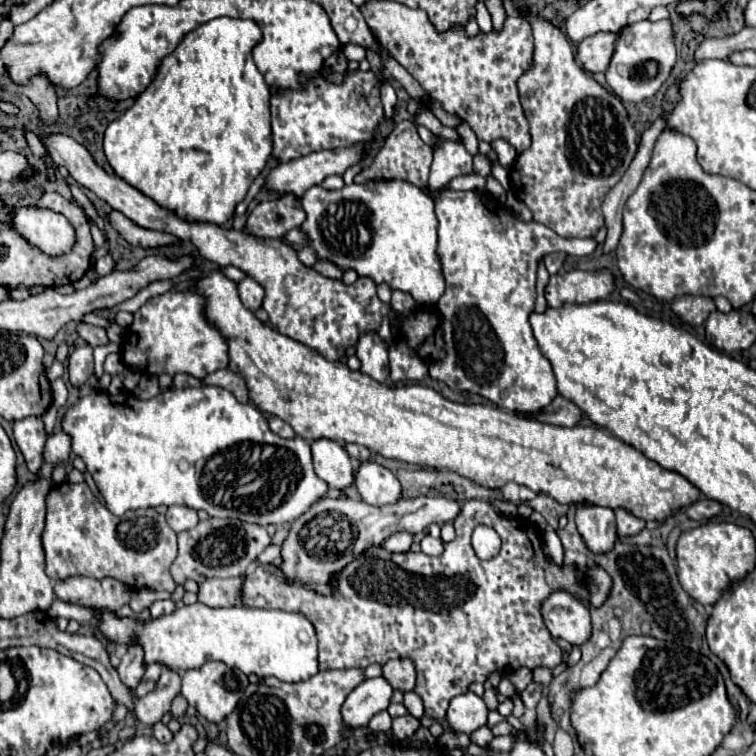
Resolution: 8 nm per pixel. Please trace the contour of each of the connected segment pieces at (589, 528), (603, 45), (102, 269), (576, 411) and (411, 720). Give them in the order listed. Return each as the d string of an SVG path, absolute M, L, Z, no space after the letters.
M580 504L576 510L576 526L584 544L594 554L608 554L616 542L616 520L610 508L592 508Z
M598 32L596 36L584 38L576 48L576 54L574 54L576 62L590 74L604 72L612 58L612 52L616 46L616 36L618 34Z
M106 254L104 258L100 258L100 260L96 262L96 272L98 272L100 276L106 276L106 274L110 274L110 272L114 270L114 266L116 266L116 260L112 258L112 254Z
M556 396L556 400L552 400L552 404L548 406L548 412L540 412L540 416L534 418L556 426L576 426L582 418L582 410L568 398Z
M406 714L402 718L394 718L392 720L392 732L400 740L410 738L418 728L420 728L420 720L416 720L412 714Z

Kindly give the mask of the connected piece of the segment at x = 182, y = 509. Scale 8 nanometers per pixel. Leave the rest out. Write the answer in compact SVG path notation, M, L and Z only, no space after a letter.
M170 506L166 512L166 520L174 532L182 532L198 524L198 514L188 506Z

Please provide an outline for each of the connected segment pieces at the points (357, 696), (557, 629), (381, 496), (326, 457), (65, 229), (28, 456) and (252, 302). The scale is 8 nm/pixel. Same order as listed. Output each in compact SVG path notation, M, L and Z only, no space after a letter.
M384 676L366 678L350 692L348 700L344 702L344 708L342 708L344 722L352 724L352 728L368 726L372 716L376 716L378 712L390 706L392 692L394 688Z
M554 590L542 604L542 616L552 636L582 644L590 636L588 608L568 590Z
M362 462L356 470L356 488L364 502L374 506L394 504L400 498L398 478L376 462Z
M316 440L312 444L314 470L316 474L336 490L346 490L352 486L352 462L342 446L332 440Z
M20 208L16 210L14 226L30 244L36 244L50 256L64 254L68 248L72 248L72 226L60 214L36 208Z
M28 416L28 418L16 420L12 434L28 464L28 470L32 474L38 474L44 464L44 442L46 442L42 418Z
M246 276L244 280L240 280L240 282L238 282L238 294L240 294L242 304L244 304L248 310L256 312L256 310L262 306L264 290L262 290L262 286L260 286L254 278Z

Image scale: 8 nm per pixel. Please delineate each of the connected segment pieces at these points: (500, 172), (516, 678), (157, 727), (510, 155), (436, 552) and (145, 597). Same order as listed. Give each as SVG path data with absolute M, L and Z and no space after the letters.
M498 162L492 168L492 175L502 184L506 192L512 190L512 184L510 181L509 173Z
M518 668L516 674L510 674L510 680L512 680L512 684L516 686L516 690L522 692L524 688L532 682L532 670L528 670L528 668Z
M157 722L152 726L153 736L160 742L168 743L172 740L173 733L169 728L162 724L162 722Z
M497 139L491 143L497 153L500 164L513 164L518 156L516 150L504 139Z
M426 536L422 540L422 552L428 554L428 556L440 556L444 552L444 544L442 544L442 540L436 540L432 536Z
M148 588L146 590L134 590L132 600L130 600L130 608L136 614L140 614L142 610L150 608L156 600L166 600L166 598L170 598L168 592L154 592L154 590L148 590Z

